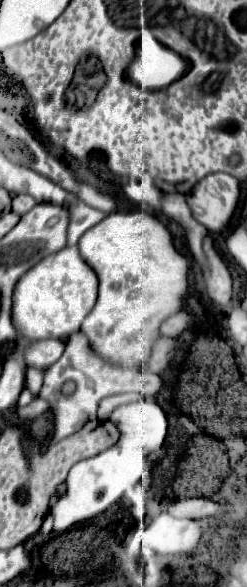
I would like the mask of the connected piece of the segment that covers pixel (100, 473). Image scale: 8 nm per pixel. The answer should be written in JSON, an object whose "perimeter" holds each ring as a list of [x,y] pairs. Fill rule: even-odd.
{"perimeter":[[[143,398],[137,402],[121,404],[117,406],[109,420],[119,428],[121,436],[115,446],[109,450],[77,462],[67,476],[67,494],[59,498],[59,502],[53,506],[55,532],[65,532],[69,526],[95,518],[97,514],[105,512],[109,506],[113,506],[127,488],[133,488],[141,476],[147,470],[147,460],[153,450],[157,450],[165,436],[167,436],[167,418],[161,406],[153,398]]]}

